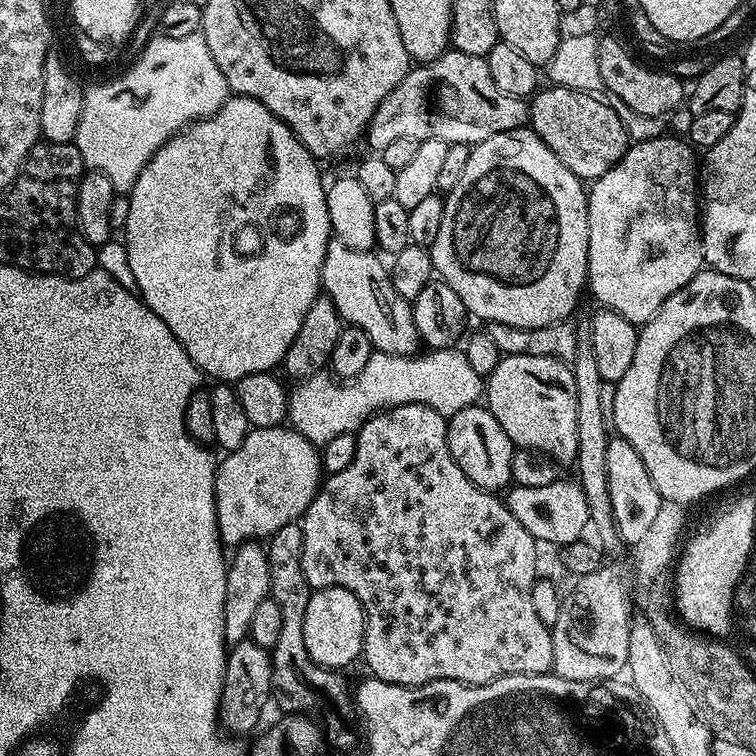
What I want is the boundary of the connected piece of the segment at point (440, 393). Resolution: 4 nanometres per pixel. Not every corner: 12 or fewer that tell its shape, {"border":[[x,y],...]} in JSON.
{"border":[[451,347],[373,351],[356,377],[307,376],[291,427],[323,446],[421,404],[447,418],[485,395]]}

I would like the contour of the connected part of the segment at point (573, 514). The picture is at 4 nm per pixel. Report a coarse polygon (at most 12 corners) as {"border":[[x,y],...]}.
{"border":[[564,478],[512,486],[506,503],[541,545],[589,527],[586,494]]}

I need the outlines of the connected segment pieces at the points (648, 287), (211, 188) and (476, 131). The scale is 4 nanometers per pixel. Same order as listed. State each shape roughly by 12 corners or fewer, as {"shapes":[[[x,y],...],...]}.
{"shapes":[[[663,134],[588,193],[587,291],[637,326],[705,267],[698,156]],[[229,95],[127,193],[135,291],[205,377],[321,295],[321,165]],[[449,50],[380,103],[366,144],[475,146],[529,123],[483,56]]]}

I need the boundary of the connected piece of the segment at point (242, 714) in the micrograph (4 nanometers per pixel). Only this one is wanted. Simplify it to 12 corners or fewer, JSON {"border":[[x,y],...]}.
{"border":[[249,639],[231,645],[219,727],[244,736],[271,700],[272,657]]}

